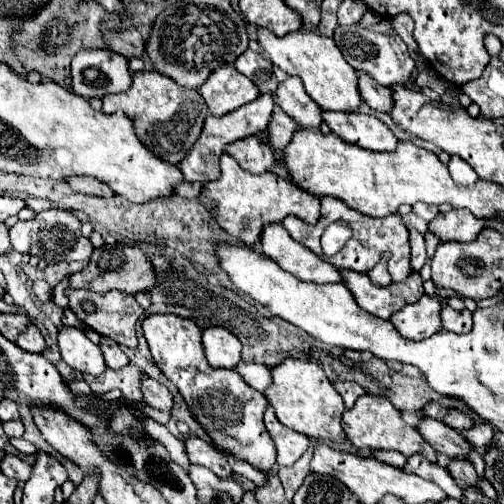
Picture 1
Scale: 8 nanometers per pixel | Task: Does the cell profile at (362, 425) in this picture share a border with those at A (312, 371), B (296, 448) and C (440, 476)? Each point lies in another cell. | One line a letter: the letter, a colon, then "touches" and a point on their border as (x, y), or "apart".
A: touches (341, 425)
B: apart
C: touches (424, 458)

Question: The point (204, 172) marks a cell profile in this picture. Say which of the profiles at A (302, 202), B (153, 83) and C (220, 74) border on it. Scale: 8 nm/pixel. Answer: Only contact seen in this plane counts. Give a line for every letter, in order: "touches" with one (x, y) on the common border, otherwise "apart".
A: touches (219, 170)
B: touches (196, 139)
C: touches (234, 109)

